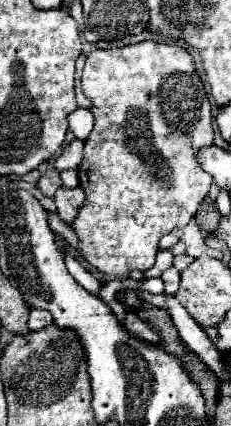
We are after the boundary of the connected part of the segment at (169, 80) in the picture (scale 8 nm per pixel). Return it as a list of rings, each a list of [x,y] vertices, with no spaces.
[[[139,42],[139,44],[131,44],[131,46],[123,46],[123,48],[109,48],[109,50],[93,50],[87,60],[85,60],[85,68],[83,68],[83,78],[81,78],[81,86],[85,96],[91,100],[91,112],[95,116],[95,128],[89,134],[89,138],[85,140],[85,148],[83,148],[83,160],[79,166],[79,186],[85,190],[85,202],[79,210],[79,216],[75,218],[75,222],[71,224],[79,236],[81,242],[81,256],[93,264],[97,270],[105,272],[105,274],[115,274],[115,276],[125,276],[131,270],[149,270],[155,264],[155,250],[157,244],[161,240],[161,236],[183,228],[189,224],[189,220],[195,216],[197,208],[201,206],[203,198],[209,192],[209,186],[213,182],[213,178],[199,166],[197,162],[197,152],[209,144],[213,144],[215,132],[213,132],[213,122],[211,122],[211,104],[207,100],[207,94],[203,90],[201,78],[195,72],[193,66],[193,58],[191,54],[177,46],[177,44],[163,44],[163,42]]]

